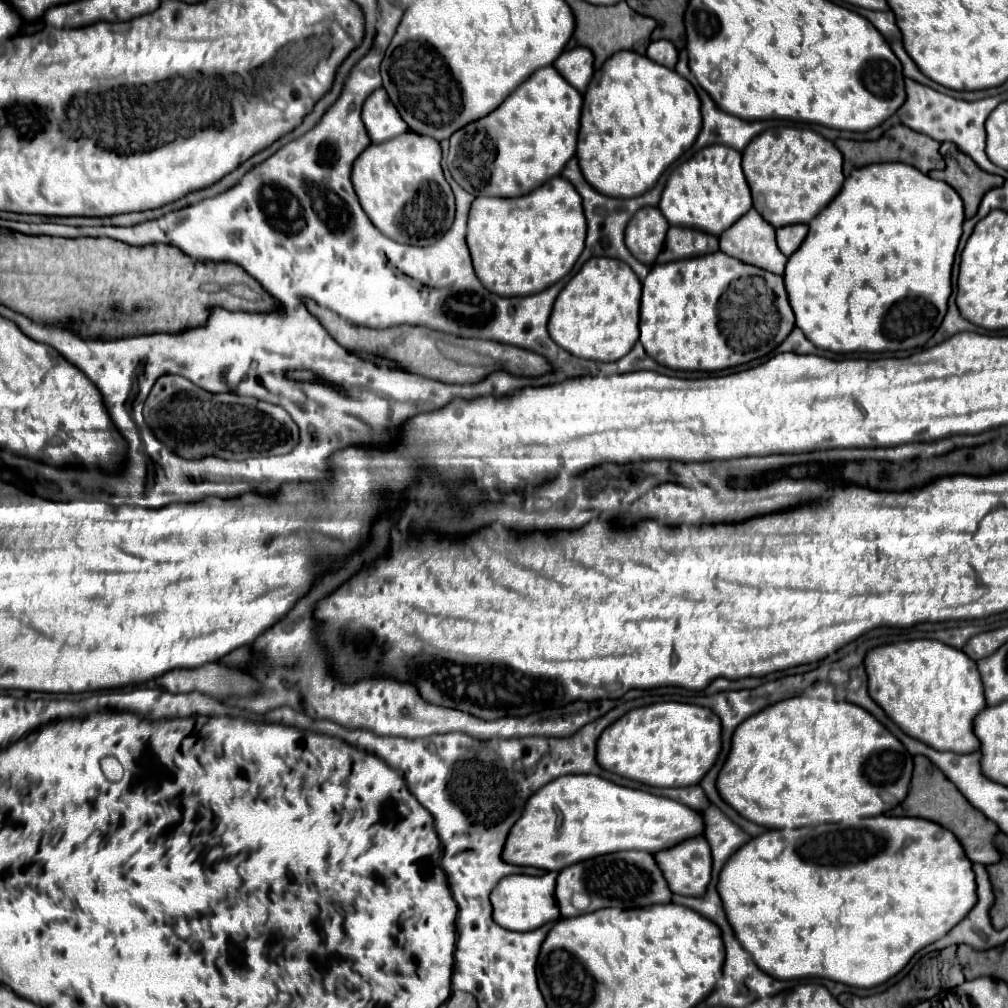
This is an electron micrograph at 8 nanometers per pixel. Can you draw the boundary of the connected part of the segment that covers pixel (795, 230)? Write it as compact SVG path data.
M794 224L794 226L784 226L776 230L776 238L778 238L778 248L784 256L792 256L800 244L804 242L808 234L808 226L806 224Z

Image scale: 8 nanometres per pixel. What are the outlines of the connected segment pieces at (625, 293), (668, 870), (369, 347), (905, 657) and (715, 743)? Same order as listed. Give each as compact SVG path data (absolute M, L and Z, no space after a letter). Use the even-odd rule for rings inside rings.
M590 258L560 290L548 322L550 338L578 358L614 362L638 342L640 280L632 268L616 258Z
M704 836L688 838L688 842L672 846L672 850L660 850L654 858L660 870L664 870L664 878L674 894L704 894L712 872L710 846Z
M304 300L304 306L310 314L314 314L320 320L320 324L326 328L326 332L346 350L350 350L350 352L364 350L364 352L378 354L382 358L398 362L412 374L440 380L444 384L476 384L476 382L484 380L486 374L492 374L498 370L504 370L512 376L542 376L542 374L554 370L552 364L544 356L524 350L524 348L518 348L518 346L498 344L498 342L490 342L490 340L462 338L462 336L430 330L426 326L400 324L400 326L392 326L392 328L384 328L384 330L364 328L364 326L356 326L356 324L340 318L338 314L334 314L326 308L320 308L312 300Z
M938 640L894 642L868 650L864 668L870 698L904 734L936 750L976 752L980 742L972 732L972 718L986 708L986 702L976 662L962 650Z
M682 702L634 708L612 722L596 742L596 762L646 786L692 786L714 766L720 752L720 720L712 710Z

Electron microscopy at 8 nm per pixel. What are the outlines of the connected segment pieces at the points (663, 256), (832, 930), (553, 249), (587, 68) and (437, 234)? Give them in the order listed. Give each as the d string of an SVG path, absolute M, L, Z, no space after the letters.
M670 226L664 250L658 254L658 264L690 258L690 256L700 256L700 254L710 254L718 250L718 238L694 230L694 228L684 228L684 226Z
M882 814L876 818L864 818L856 824L840 822L840 824L820 824L796 830L768 830L746 842L730 856L718 878L718 894L722 898L724 914L736 934L736 940L744 946L744 950L748 950L748 954L752 954L756 966L760 966L760 970L764 970L768 976L776 980L816 976L816 978L842 982L848 986L872 988L898 974L918 950L942 938L968 914L968 910L972 910L972 906L976 904L976 882L974 882L972 862L966 858L960 842L956 840L956 836L950 834L950 830L924 818L894 818Z
M562 176L548 180L544 186L520 198L486 198L478 196L472 202L468 216L466 244L472 256L472 266L482 286L498 296L530 296L546 290L554 282L562 280L584 250L586 218L582 210L582 198L576 188Z
M576 46L572 50L566 50L562 52L556 62L552 64L558 74L570 84L574 86L580 94L584 94L590 78L592 78L592 62L594 62L594 56L588 48L582 48L582 46Z
M416 132L400 134L382 144L370 144L356 158L352 170L354 190L364 212L384 236L400 244L430 246L448 232L454 222L454 194L444 178L440 160L440 144Z

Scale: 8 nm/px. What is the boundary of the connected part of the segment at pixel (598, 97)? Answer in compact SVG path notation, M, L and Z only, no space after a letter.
M616 52L606 62L604 70L594 72L596 78L590 82L584 94L578 150L576 158L588 184L604 196L612 198L636 198L648 192L662 172L676 162L696 140L700 132L700 100L688 80L674 70L660 66L646 56L636 52Z

